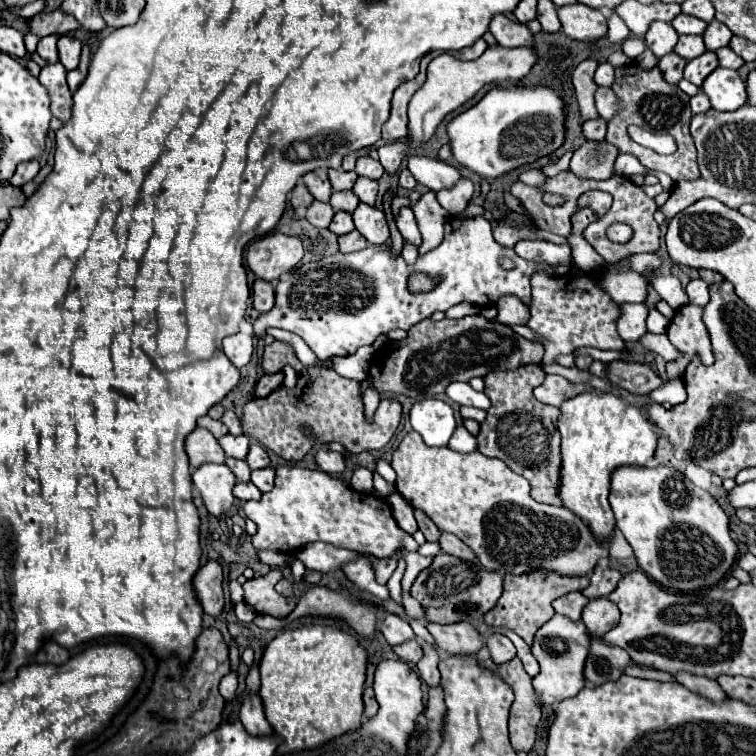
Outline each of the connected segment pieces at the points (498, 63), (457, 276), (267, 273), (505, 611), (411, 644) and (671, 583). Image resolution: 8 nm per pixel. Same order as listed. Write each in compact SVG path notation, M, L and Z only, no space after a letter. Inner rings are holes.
M500 45L488 47L478 59L474 61L460 61L454 59L450 53L442 53L438 55L430 65L428 65L428 79L422 85L420 91L416 91L416 95L412 97L410 105L408 105L408 131L410 135L404 141L394 141L394 143L386 143L382 147L378 147L378 157L380 163L384 165L384 169L388 173L398 171L402 159L406 157L406 153L410 149L420 147L422 143L426 143L436 127L440 125L440 121L452 113L454 109L462 107L468 99L472 99L484 85L488 83L502 83L502 81L516 81L522 79L524 75L528 75L530 67L536 63L536 53L532 49L504 49Z
M450 217L446 221L446 235L444 241L428 251L426 255L418 257L416 265L406 265L402 257L392 257L390 247L386 245L368 245L366 249L358 253L336 253L334 257L328 257L326 263L304 263L302 267L294 269L290 273L290 279L282 279L276 285L276 305L252 321L254 337L262 339L266 335L266 329L280 327L286 331L292 331L300 335L306 345L318 355L318 359L328 359L332 355L352 355L362 345L372 345L374 339L380 333L388 333L392 329L410 329L412 325L420 323L422 319L428 319L434 311L446 311L452 305L458 305L462 301L474 303L478 307L494 305L500 297L516 295L524 305L532 305L530 295L530 275L538 269L536 263L520 259L514 249L500 247L492 237L492 227L484 217ZM500 259L512 259L516 263L514 269L506 271L500 267ZM412 273L426 273L432 279L438 279L438 285L426 293L412 293L408 289L408 279Z
M274 231L248 245L246 263L256 277L272 283L280 279L280 275L288 273L302 259L302 255L304 247L298 237Z
M534 571L534 573L526 573L522 577L506 575L504 577L504 593L502 593L500 601L496 603L496 607L484 615L484 621L490 627L512 629L516 635L520 635L530 645L536 631L548 619L552 619L552 615L554 615L552 601L566 595L566 593L582 591L584 587L588 587L586 577L562 577L562 575L556 575L552 571Z
M410 639L408 643L400 643L400 645L392 647L392 649L406 663L418 663L420 657L422 657L422 653L424 653L422 647L420 647L420 643L416 639Z
M626 465L626 467L618 467L614 473L612 473L612 489L610 489L610 505L612 505L612 511L616 515L616 527L624 533L626 541L630 543L630 547L634 549L634 555L638 559L638 565L642 567L642 571L652 579L656 581L658 585L670 589L670 591L678 591L678 593L696 593L696 591L704 591L704 589L710 589L710 587L716 587L724 581L726 573L730 573L732 565L736 563L736 557L738 557L738 547L736 543L732 541L730 537L730 525L728 525L728 517L726 513L722 511L722 507L716 503L716 499L712 495L708 495L704 489L696 487L692 481L688 481L680 471L672 469L672 467L666 467L666 465L658 465L654 469L650 467L632 467L632 465Z

